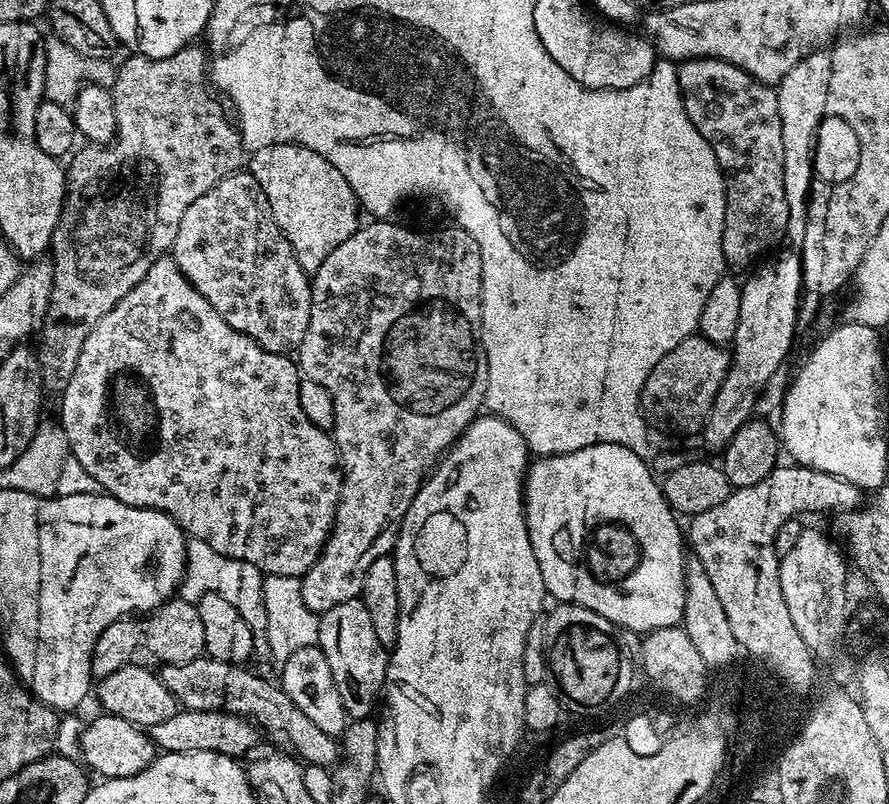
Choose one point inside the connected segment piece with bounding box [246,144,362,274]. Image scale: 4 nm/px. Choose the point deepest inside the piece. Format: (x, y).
(316, 209)

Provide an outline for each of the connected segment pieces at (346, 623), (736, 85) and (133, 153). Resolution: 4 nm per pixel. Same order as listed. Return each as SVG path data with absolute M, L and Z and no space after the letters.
M363 599L342 602L320 616L320 643L326 662L330 662L330 674L334 674L334 686L338 686L338 698L342 698L344 711L352 720L366 720L373 715L376 699L384 692L384 679L388 669L389 649L378 642L370 614Z
M709 56L683 61L676 73L686 114L698 134L706 138L710 150L714 150L714 158L724 176L725 265L731 269L746 268L788 236L782 114L778 110L776 88L730 62Z
M189 46L178 50L174 54L170 54L170 58L129 55L127 57L129 60L121 68L119 65L115 69L114 79L110 85L110 91L114 98L116 136L108 144L88 144L84 146L84 149L81 147L67 161L67 163L69 162L68 168L66 164L66 175L62 180L60 217L58 226L52 232L50 245L54 286L50 290L50 306L46 310L44 324L38 333L42 382L49 393L59 394L66 390L70 378L74 375L74 369L78 367L78 354L82 354L82 345L85 344L90 330L94 330L94 326L98 326L98 322L102 322L102 318L106 314L110 314L110 310L114 310L114 306L118 306L118 302L122 302L122 298L126 298L126 294L130 294L130 290L134 290L134 286L138 286L138 282L142 282L142 278L146 278L146 270L150 270L150 266L154 266L154 262L158 262L161 256L171 253L172 243L178 234L178 222L182 222L182 214L186 210L186 206L190 206L190 202L194 202L194 198L202 198L202 194L206 194L206 190L210 190L215 184L222 182L222 178L241 171L245 167L246 149L240 137L239 127L234 123L229 109L222 103L221 97L217 95L210 83L210 73L207 69L209 57L206 55L205 49L196 47Z

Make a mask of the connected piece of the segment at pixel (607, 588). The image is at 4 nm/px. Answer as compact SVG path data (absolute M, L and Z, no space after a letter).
M595 444L561 456L542 456L533 459L529 463L524 483L524 517L528 519L530 546L534 546L534 558L538 558L538 570L542 570L545 593L551 599L553 596L553 601L562 604L577 604L586 610L594 610L602 614L602 618L615 624L617 629L629 628L632 632L640 632L639 634L647 634L659 628L677 627L684 619L684 603L686 602L686 586L684 585L686 536L682 531L682 524L679 524L681 521L677 513L673 512L672 507L666 502L661 481L652 477L648 463L645 457L634 454L634 450L626 446Z

